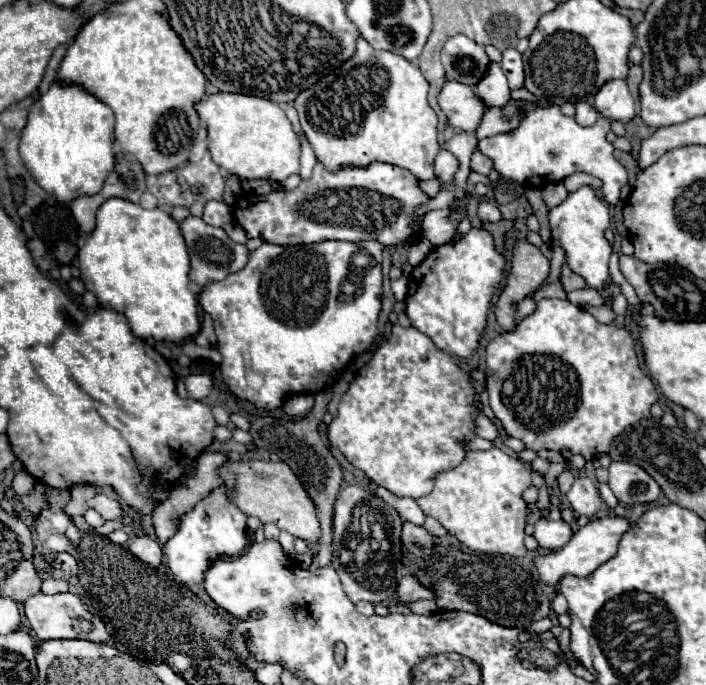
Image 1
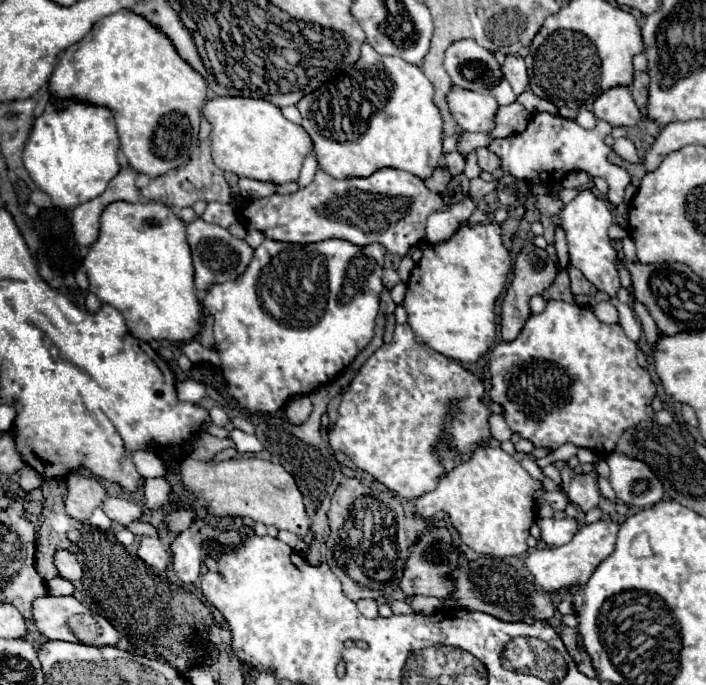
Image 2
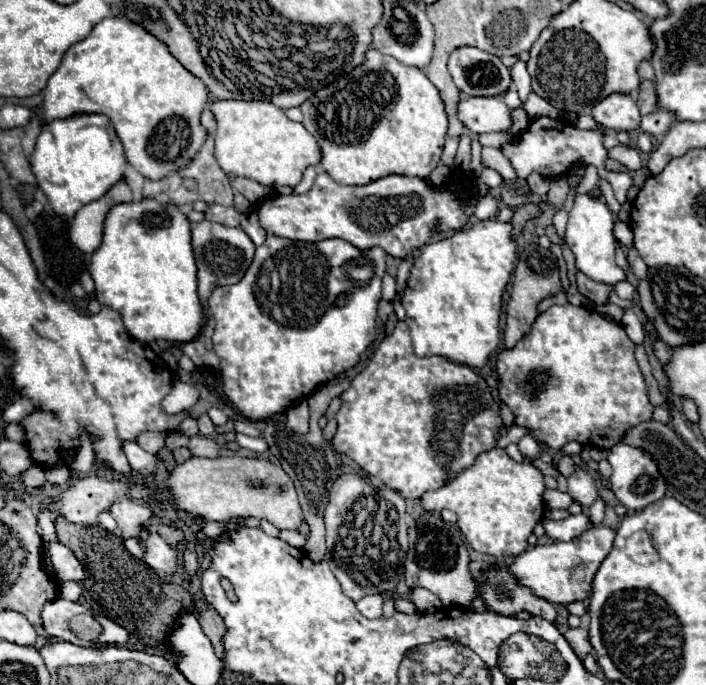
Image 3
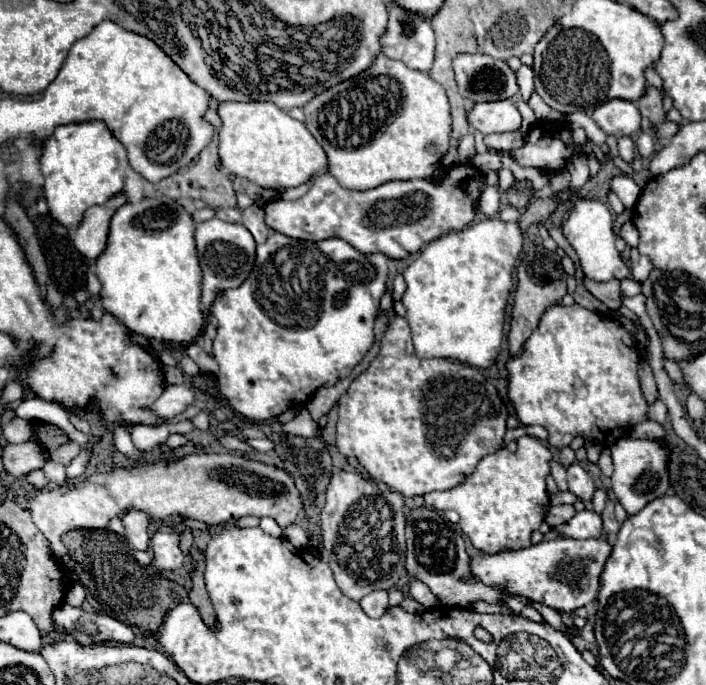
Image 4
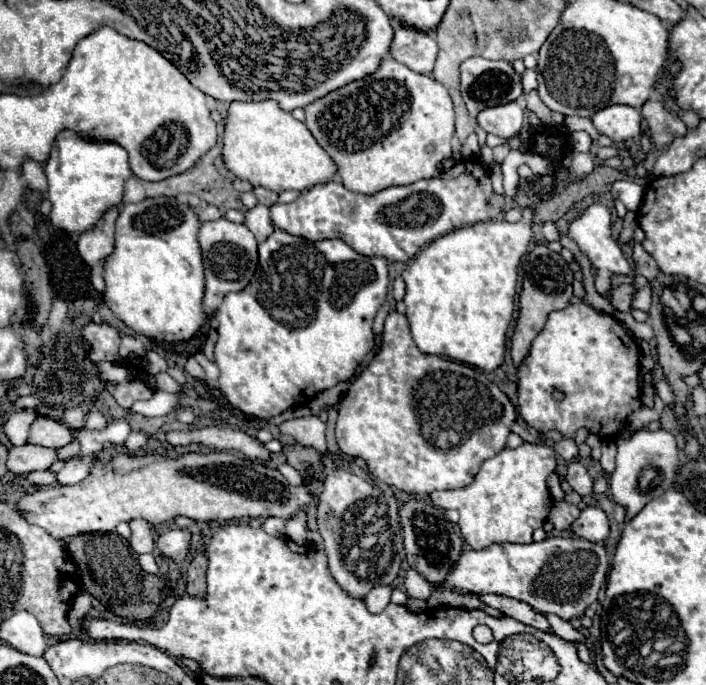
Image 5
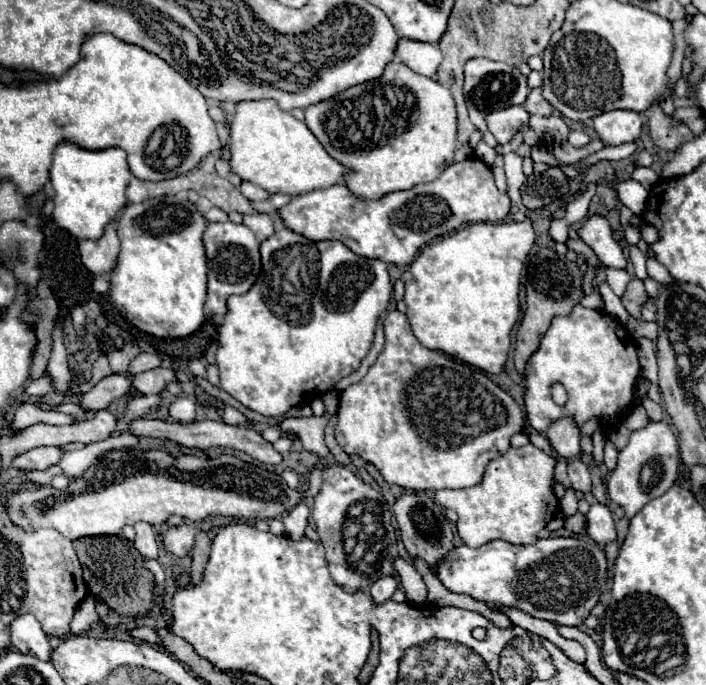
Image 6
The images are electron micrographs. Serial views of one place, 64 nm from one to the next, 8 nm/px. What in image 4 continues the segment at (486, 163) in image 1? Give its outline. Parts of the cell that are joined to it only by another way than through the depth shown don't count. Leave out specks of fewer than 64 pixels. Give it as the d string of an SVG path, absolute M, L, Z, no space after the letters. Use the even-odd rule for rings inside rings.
M500 154L500 158L502 158L502 168L510 170L516 180L530 180L536 190L538 190L538 188L542 190L542 188L548 184L548 174L546 174L544 170L522 168L522 166L518 166L518 164L510 158L510 154Z

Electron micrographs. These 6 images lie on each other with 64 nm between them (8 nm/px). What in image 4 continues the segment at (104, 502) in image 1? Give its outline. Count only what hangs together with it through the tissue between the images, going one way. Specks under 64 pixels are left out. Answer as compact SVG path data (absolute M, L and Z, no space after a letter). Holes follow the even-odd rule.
M130 508L120 516L120 520L122 520L122 526L126 530L124 538L130 542L130 546L134 546L138 550L146 550L148 542L150 542L150 536L148 536L150 518L148 518L148 514Z

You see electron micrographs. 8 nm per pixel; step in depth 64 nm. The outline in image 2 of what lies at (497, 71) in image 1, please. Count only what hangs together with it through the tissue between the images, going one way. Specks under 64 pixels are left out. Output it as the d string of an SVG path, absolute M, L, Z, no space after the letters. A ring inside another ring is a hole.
M500 78L498 84L492 86L488 92L490 92L492 96L496 96L498 104L502 104L502 106L508 106L508 104L512 104L512 102L516 100L516 94L512 92L512 88L510 88L510 84L508 84L506 78Z

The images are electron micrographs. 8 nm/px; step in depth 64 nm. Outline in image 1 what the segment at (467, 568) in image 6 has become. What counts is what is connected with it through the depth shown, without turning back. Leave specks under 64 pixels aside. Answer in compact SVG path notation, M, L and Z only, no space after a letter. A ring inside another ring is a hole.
M604 516L604 518L590 520L586 526L582 526L570 538L570 542L564 548L560 548L556 552L542 554L542 556L536 556L536 568L540 572L540 580L546 582L546 584L558 584L560 578L566 576L566 574L574 574L574 576L592 574L598 566L602 566L604 562L608 562L616 554L616 546L628 530L632 530L632 522L628 518Z

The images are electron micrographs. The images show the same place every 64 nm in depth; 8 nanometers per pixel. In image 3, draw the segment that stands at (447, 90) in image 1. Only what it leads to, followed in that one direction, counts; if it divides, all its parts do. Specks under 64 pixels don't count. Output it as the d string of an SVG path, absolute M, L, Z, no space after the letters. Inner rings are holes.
M498 96L462 98L458 118L470 132L502 132L512 126L510 108Z

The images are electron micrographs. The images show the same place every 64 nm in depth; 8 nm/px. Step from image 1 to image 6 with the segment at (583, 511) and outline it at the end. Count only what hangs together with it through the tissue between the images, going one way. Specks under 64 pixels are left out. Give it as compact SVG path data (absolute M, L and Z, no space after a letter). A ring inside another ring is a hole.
M574 458L574 460L568 462L568 478L570 478L572 488L574 488L576 492L584 492L584 494L586 494L586 492L592 490L590 470L588 470L588 466L586 466L582 460Z

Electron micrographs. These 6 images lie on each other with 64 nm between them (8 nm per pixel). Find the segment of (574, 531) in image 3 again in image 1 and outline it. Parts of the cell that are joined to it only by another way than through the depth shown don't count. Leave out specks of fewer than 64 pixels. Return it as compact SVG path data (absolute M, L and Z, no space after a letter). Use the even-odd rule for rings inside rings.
M540 518L534 524L534 534L532 536L536 538L536 542L542 550L554 552L570 540L572 530L570 530L570 524L566 524L562 520L554 522L554 520L548 520L548 518Z

